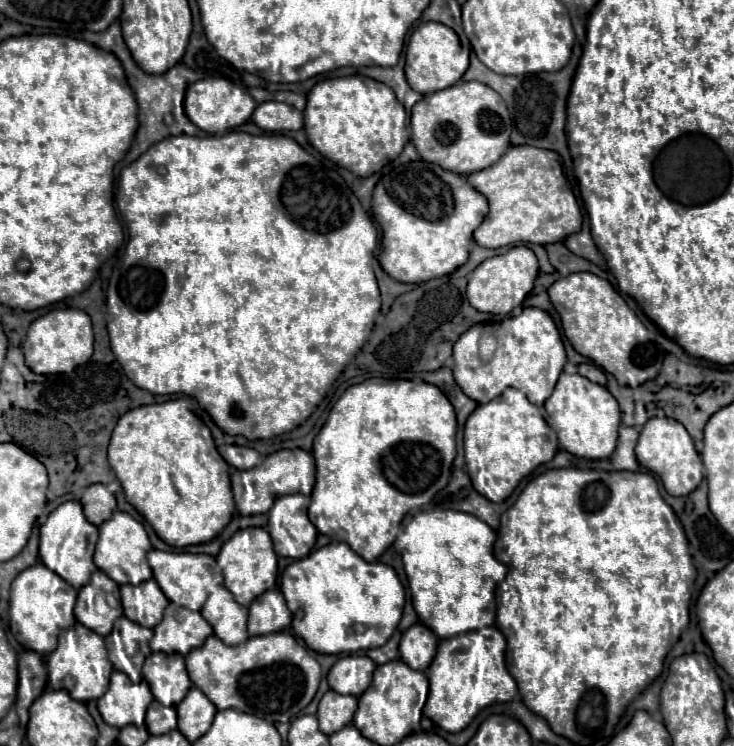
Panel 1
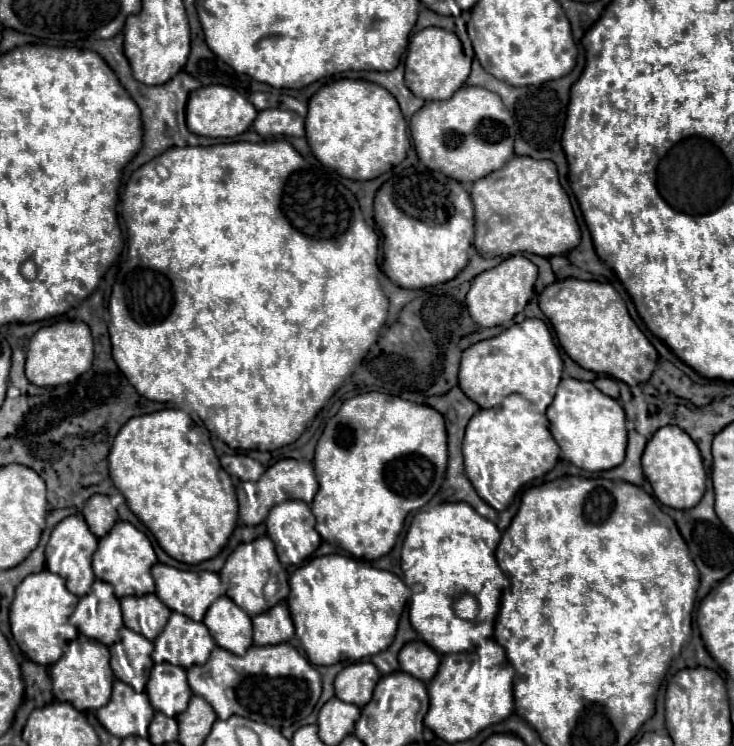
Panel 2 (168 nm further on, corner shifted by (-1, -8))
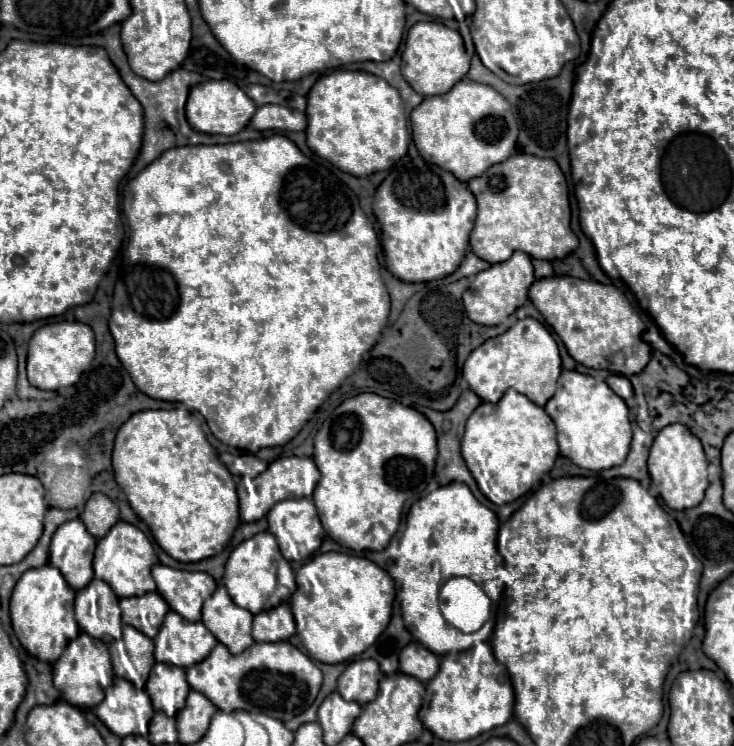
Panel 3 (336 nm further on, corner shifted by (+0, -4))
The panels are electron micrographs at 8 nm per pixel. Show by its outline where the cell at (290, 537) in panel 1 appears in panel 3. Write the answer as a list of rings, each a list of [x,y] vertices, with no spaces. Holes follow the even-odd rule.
[[[301,498],[301,500],[281,500],[281,502],[277,502],[269,510],[267,520],[269,520],[269,532],[277,538],[279,548],[281,548],[281,554],[288,561],[299,562],[309,559],[317,552],[319,546],[321,546],[321,542],[323,542],[323,536],[325,536],[323,526],[319,522],[315,504],[311,500],[307,500],[307,498]]]

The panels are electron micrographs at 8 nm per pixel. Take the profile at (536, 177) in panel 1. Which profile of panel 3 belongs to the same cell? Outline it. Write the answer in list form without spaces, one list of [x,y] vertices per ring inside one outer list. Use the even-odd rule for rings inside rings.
[[[515,154],[495,164],[485,176],[467,182],[477,198],[477,220],[471,232],[471,248],[489,264],[509,260],[517,250],[539,260],[561,260],[577,248],[577,236],[571,232],[569,190],[565,176],[555,160],[529,154]]]

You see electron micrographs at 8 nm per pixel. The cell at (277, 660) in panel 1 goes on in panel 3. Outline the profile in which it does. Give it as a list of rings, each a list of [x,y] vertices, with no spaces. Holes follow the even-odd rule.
[[[255,642],[237,656],[233,656],[223,644],[217,644],[201,664],[187,668],[187,682],[223,712],[263,712],[287,722],[313,704],[323,674],[309,656],[289,642]]]

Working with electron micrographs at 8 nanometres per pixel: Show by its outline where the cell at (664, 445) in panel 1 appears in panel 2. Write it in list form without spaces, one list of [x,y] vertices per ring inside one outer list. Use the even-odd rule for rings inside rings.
[[[666,426],[658,428],[658,432],[652,434],[648,440],[644,454],[642,454],[642,470],[648,482],[652,484],[652,490],[656,498],[670,508],[686,510],[698,504],[698,500],[704,496],[706,490],[706,470],[702,466],[702,456],[694,444],[694,440],[678,426]]]

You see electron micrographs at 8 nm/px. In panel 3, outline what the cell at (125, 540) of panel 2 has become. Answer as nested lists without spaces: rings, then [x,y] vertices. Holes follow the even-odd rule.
[[[117,522],[111,528],[109,536],[105,536],[97,542],[97,550],[95,550],[95,558],[93,558],[95,578],[105,580],[119,598],[143,596],[145,592],[153,592],[155,590],[153,578],[151,578],[153,564],[157,564],[157,556],[155,556],[151,542],[139,528],[135,528],[129,522]]]

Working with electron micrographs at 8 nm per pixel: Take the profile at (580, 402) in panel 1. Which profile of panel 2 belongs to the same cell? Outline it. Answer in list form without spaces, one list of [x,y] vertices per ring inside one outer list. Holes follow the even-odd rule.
[[[564,378],[562,384],[558,384],[558,392],[546,410],[546,416],[550,420],[552,438],[560,446],[560,456],[570,460],[574,466],[588,472],[600,472],[622,464],[626,454],[624,410],[614,398],[594,388],[592,382]]]

